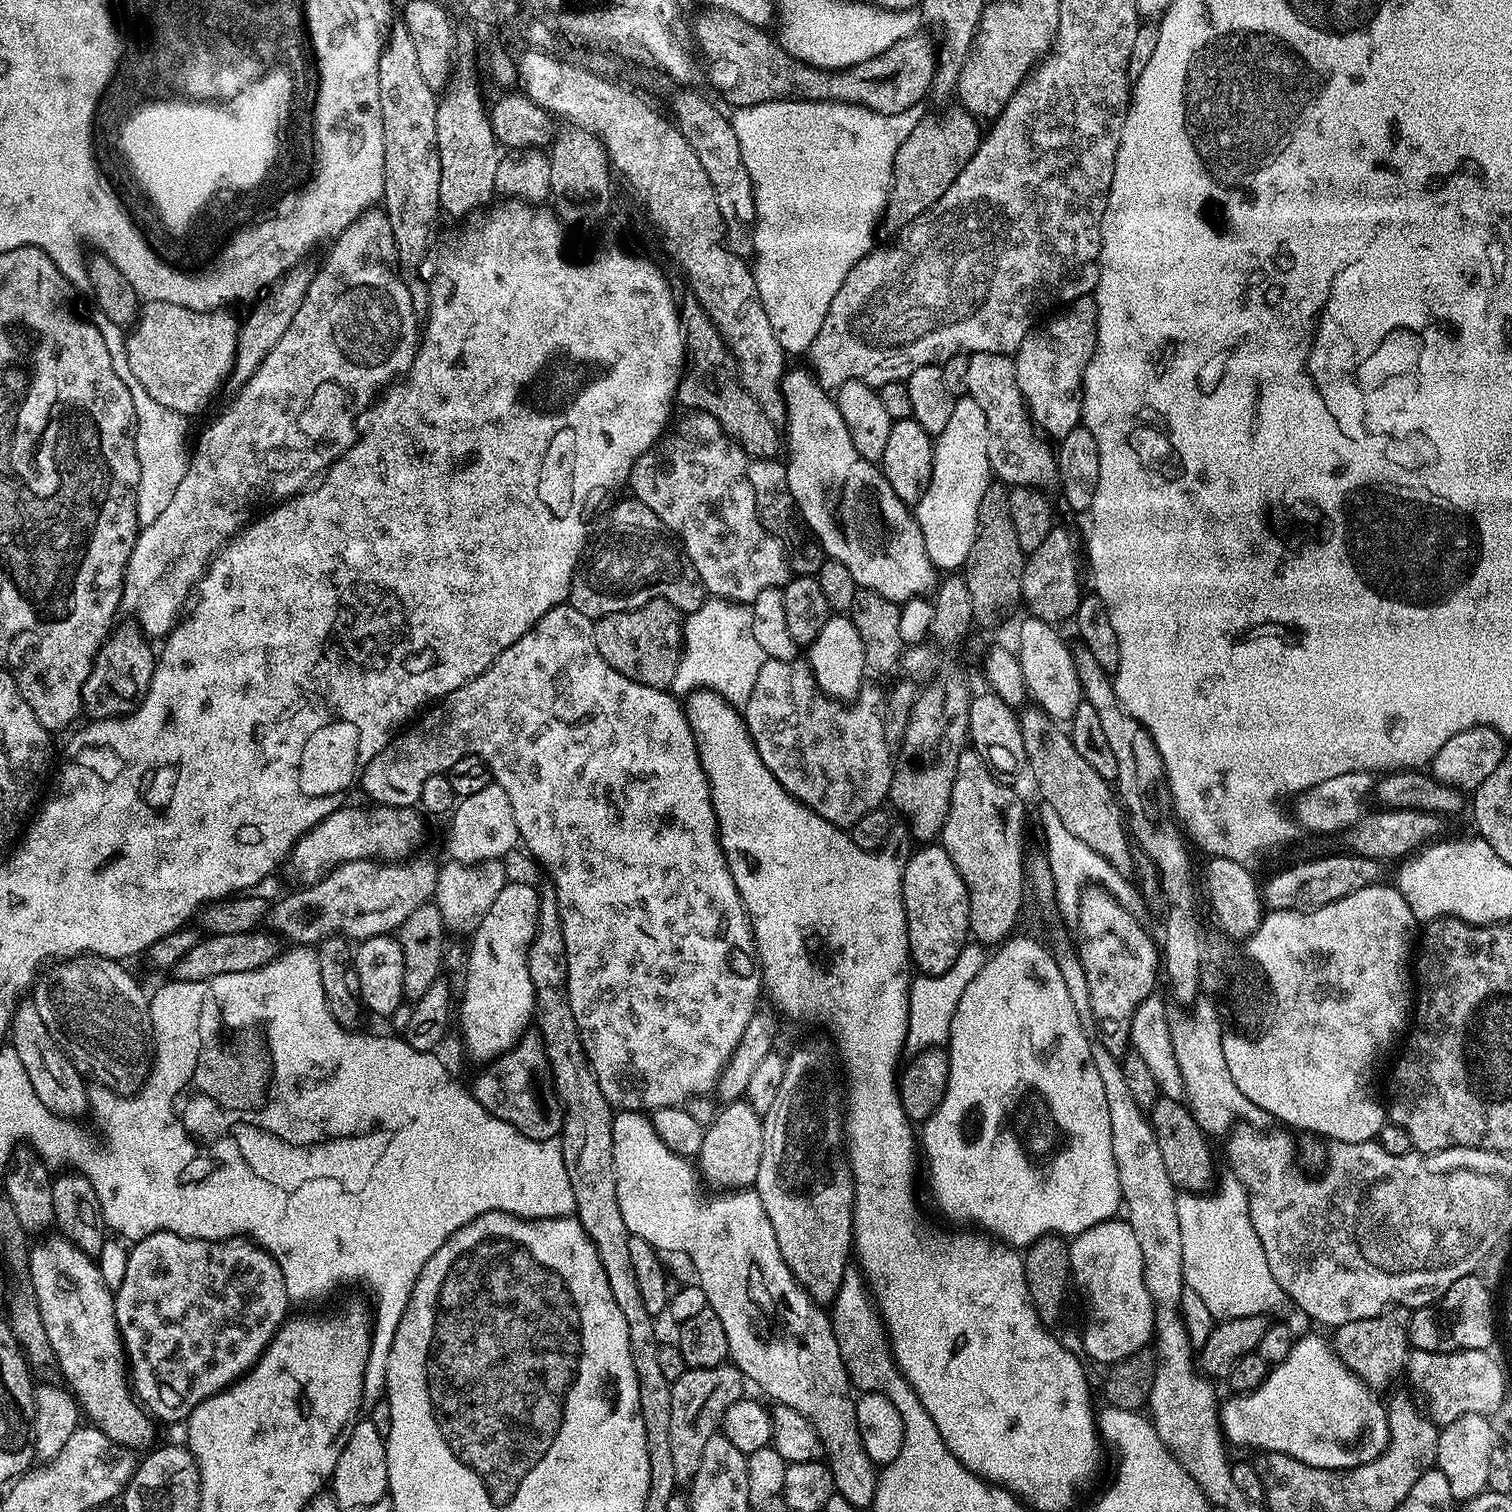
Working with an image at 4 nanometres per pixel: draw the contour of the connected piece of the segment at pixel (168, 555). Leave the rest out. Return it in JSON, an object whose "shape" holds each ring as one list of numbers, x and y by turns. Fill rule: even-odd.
{"shape":[[376,206,368,208,354,223,346,226,344,233,335,237,331,244,332,249,329,250,328,257,325,258,324,264,322,260,322,263,317,267,316,277,314,282,310,282,310,290,306,290,306,298,302,302,302,307,298,309,298,314,294,314,294,322,290,322,290,327,286,329,286,334,282,334,278,346,274,346,274,350,270,350,270,354,266,354,266,358,254,370,252,377,238,388,237,396,229,402,228,409,197,440,195,437,194,447,188,458,188,469,186,474,182,474,182,482,178,482,178,490,174,490,174,498,170,498,166,510,162,510,162,514,158,514,158,518,154,518,154,522,145,524,139,529,136,545,128,559,128,571,124,573,122,604,125,609,129,608,136,615,133,616,135,623,144,629,144,635,149,638,155,638,155,636,163,638,172,631,178,620,176,614,180,607,182,607,181,610,185,607,190,593,197,587,198,581,204,575,204,570,208,567,212,557,219,553,225,542,231,540,253,519,254,513,260,510,255,510,255,508,260,508,263,504,275,505,277,502,283,502,305,491,307,484,304,483,311,476,317,475,316,477,319,477,334,461,339,460,340,455,350,445,355,444,358,435,356,431,357,416,377,397,381,389,391,385,397,377,407,373,412,367,412,359,416,357,418,347,418,320,416,324,416,316,412,313,412,296,408,293,403,278,396,273,398,261,394,246,394,230,390,230,387,214]]}

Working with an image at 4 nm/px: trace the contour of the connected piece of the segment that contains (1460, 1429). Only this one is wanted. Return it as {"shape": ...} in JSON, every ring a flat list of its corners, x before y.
{"shape":[[1466,1412,1439,1429,1435,1467,1446,1474,1453,1501,1472,1500,1488,1488,1490,1454,1497,1444,1498,1437,1492,1430,1491,1419,1478,1412]]}

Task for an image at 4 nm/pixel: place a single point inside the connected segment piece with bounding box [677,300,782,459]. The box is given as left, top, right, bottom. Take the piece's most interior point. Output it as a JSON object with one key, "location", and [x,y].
{"location":[709,385]}

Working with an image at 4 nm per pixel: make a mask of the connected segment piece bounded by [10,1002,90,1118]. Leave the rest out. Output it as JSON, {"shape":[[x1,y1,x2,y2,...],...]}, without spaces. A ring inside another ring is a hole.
{"shape":[[31,1002,17,1003,10,1025,10,1046,18,1054,30,1084,34,1086,34,1094,44,1106,52,1111,53,1116,61,1118,80,1118,89,1111,90,1092,84,1083,85,1077,76,1069,72,1059,64,1052,56,1036,50,1034,46,1022,42,1022,42,1014,38,1014,38,1006]]}

